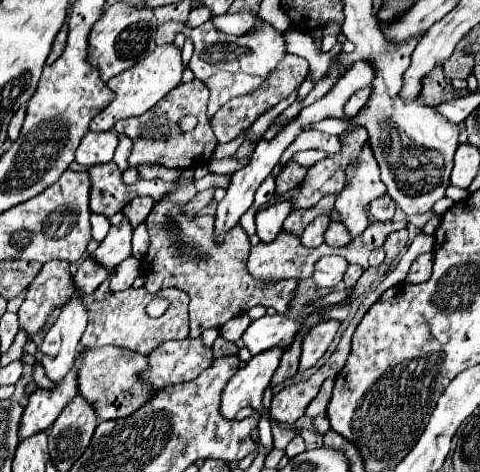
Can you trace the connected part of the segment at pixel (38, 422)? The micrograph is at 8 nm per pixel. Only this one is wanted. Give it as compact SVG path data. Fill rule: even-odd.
M77 357L73 369L65 377L63 383L59 383L55 389L45 391L39 389L33 395L29 395L29 403L23 409L21 415L21 429L19 429L19 441L41 433L53 425L53 421L61 415L65 405L77 395L77 369L81 357Z

